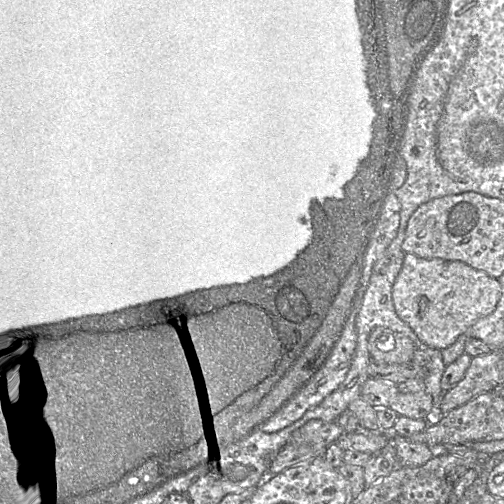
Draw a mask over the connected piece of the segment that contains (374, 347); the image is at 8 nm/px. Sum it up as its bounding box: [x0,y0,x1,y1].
[369,327,415,362]

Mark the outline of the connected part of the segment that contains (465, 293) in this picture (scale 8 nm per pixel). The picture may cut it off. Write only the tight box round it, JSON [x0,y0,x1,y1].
[393,253,501,350]

